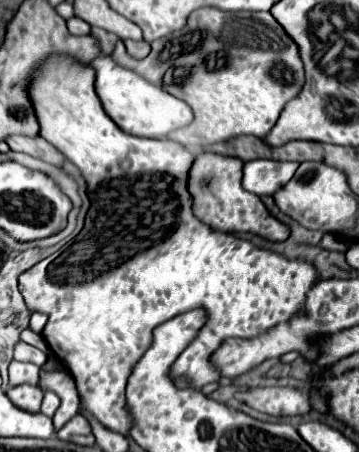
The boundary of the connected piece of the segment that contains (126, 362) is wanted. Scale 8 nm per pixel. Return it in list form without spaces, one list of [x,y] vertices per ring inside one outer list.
[[[50,60],[50,64],[46,68],[42,68],[42,72],[38,72],[38,76],[34,76],[34,88],[30,90],[30,98],[34,100],[34,108],[38,112],[38,122],[42,124],[42,132],[40,136],[46,138],[54,148],[58,148],[66,160],[70,160],[78,170],[80,174],[84,176],[86,180],[86,194],[90,198],[90,210],[86,214],[86,224],[82,228],[82,232],[76,236],[76,240],[72,240],[70,244],[62,246],[58,252],[54,252],[52,256],[44,258],[42,262],[34,264],[30,270],[26,270],[22,276],[20,276],[20,292],[28,304],[28,308],[32,312],[44,312],[48,316],[48,324],[46,328],[42,330],[42,338],[46,340],[46,344],[50,346],[50,350],[56,354],[56,358],[60,362],[64,362],[64,366],[70,370],[72,378],[76,380],[76,386],[78,386],[78,392],[82,396],[82,410],[90,412],[104,428],[112,430],[112,432],[118,432],[118,434],[124,434],[128,436],[128,432],[132,430],[134,426],[134,418],[130,414],[130,410],[126,408],[126,396],[124,396],[124,388],[126,388],[126,380],[128,380],[128,374],[132,370],[132,364],[138,362],[138,358],[142,356],[142,352],[146,352],[146,348],[152,344],[152,330],[170,320],[172,316],[176,314],[182,314],[182,312],[188,312],[192,308],[206,308],[208,312],[208,322],[202,326],[202,330],[198,332],[198,336],[184,348],[184,352],[178,356],[178,360],[174,362],[174,380],[178,378],[186,378],[190,382],[190,388],[200,392],[206,384],[210,382],[218,382],[220,380],[220,370],[216,368],[214,360],[212,360],[212,354],[220,348],[220,344],[226,340],[226,338],[254,338],[254,336],[260,336],[264,332],[268,332],[270,328],[274,328],[276,324],[282,324],[286,322],[288,318],[304,312],[304,304],[306,304],[306,294],[310,292],[310,288],[318,282],[320,278],[320,272],[314,264],[306,262],[306,260],[300,260],[300,258],[286,258],[278,252],[272,252],[272,250],[264,250],[264,248],[256,248],[252,242],[248,240],[242,240],[242,238],[236,238],[232,234],[226,234],[226,232],[220,232],[220,230],[214,230],[210,228],[208,224],[204,224],[202,220],[198,220],[194,216],[194,198],[188,190],[188,172],[194,164],[194,154],[182,146],[180,142],[174,142],[174,140],[152,140],[152,138],[138,138],[138,136],[132,136],[132,134],[126,134],[122,132],[114,122],[112,118],[104,112],[102,108],[102,102],[94,90],[94,68],[92,66],[82,66],[82,64],[74,64],[72,60]]]

